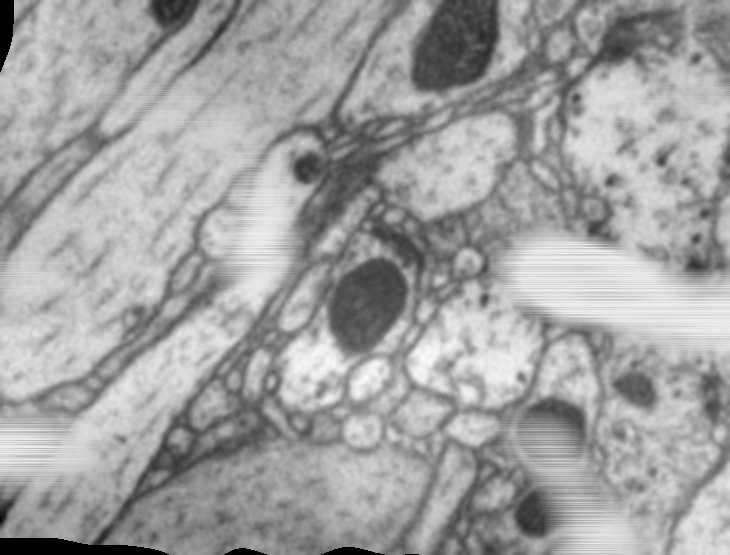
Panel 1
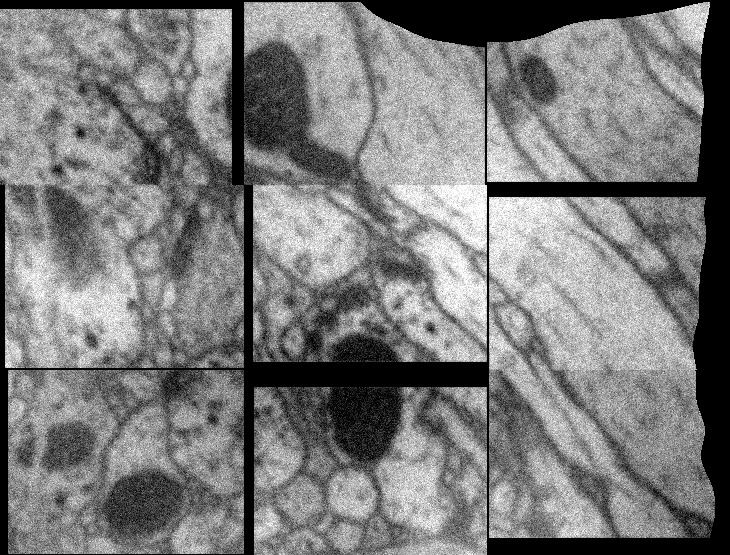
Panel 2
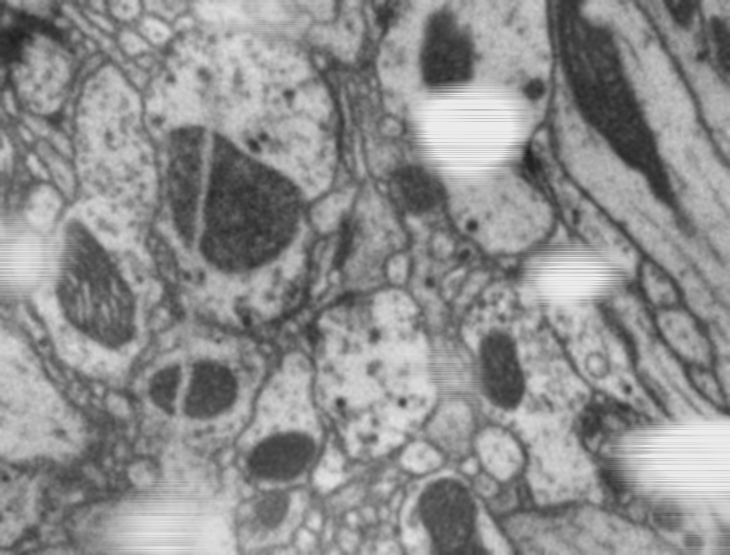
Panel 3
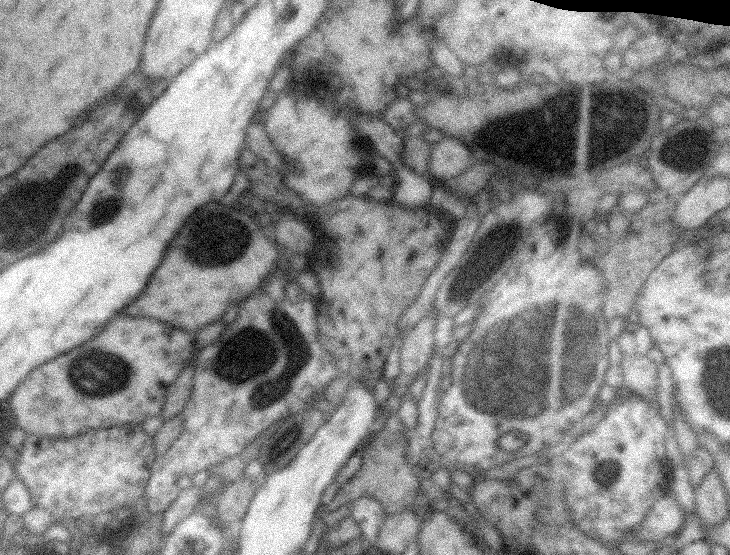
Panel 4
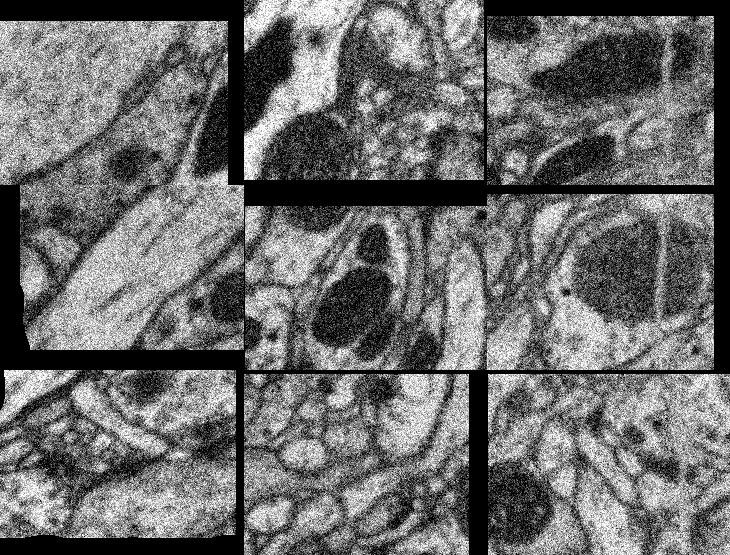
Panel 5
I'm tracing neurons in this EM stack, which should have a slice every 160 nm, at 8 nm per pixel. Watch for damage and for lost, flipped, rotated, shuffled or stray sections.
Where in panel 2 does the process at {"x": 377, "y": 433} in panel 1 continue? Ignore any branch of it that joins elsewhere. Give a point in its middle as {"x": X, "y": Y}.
{"x": 344, "y": 536}

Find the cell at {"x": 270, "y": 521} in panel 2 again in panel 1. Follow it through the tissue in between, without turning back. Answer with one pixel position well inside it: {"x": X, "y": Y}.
{"x": 474, "y": 430}

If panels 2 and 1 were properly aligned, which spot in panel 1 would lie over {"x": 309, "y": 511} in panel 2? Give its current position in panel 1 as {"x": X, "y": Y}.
{"x": 396, "y": 418}

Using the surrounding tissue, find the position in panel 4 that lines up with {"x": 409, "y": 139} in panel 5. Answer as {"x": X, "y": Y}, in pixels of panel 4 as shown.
{"x": 312, "y": 229}

